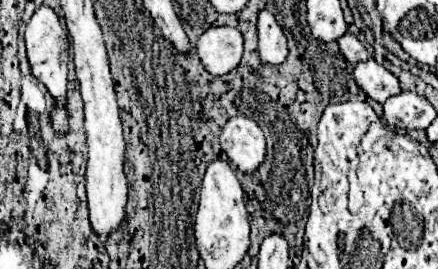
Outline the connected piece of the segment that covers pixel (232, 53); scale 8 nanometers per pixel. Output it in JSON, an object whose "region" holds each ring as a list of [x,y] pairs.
{"region":[[[232,26],[210,28],[196,42],[198,58],[212,76],[224,76],[234,70],[242,60],[242,48],[244,38],[240,30]]]}

